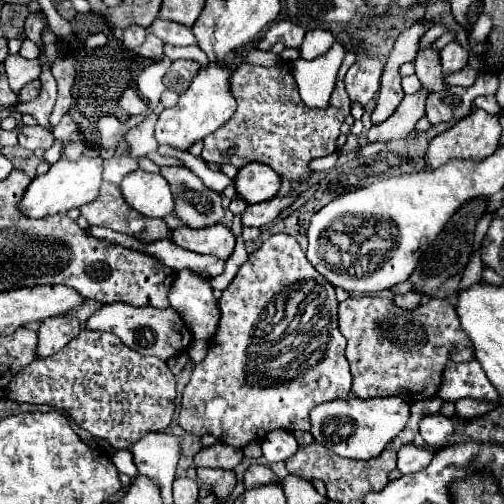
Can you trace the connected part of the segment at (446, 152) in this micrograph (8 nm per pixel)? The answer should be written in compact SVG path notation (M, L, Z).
M474 110L468 118L464 118L464 122L456 122L452 128L448 128L446 132L442 132L436 138L430 140L430 144L426 148L426 154L424 154L424 162L430 170L440 168L454 158L478 162L478 160L488 158L498 148L498 138L500 138L498 118L494 114L484 112L484 110Z

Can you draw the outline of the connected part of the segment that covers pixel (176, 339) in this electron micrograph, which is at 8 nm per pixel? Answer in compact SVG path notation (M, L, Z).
M104 304L96 314L90 316L86 328L90 330L102 330L102 332L112 332L116 334L128 348L136 350L142 356L156 356L164 362L180 354L192 344L192 334L186 328L184 320L178 316L174 308L136 308L130 304Z

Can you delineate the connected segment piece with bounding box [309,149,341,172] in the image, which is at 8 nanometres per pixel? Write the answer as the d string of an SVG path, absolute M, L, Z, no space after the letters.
M336 149L336 151L334 151L332 154L329 154L328 156L313 160L309 164L309 167L311 168L311 170L315 172L321 172L321 171L328 170L332 168L333 166L335 166L340 155L341 154L340 154L339 149Z

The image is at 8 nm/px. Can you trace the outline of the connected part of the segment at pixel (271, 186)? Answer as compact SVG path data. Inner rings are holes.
M250 162L238 170L234 186L248 204L258 204L270 200L280 190L280 176L262 162Z

